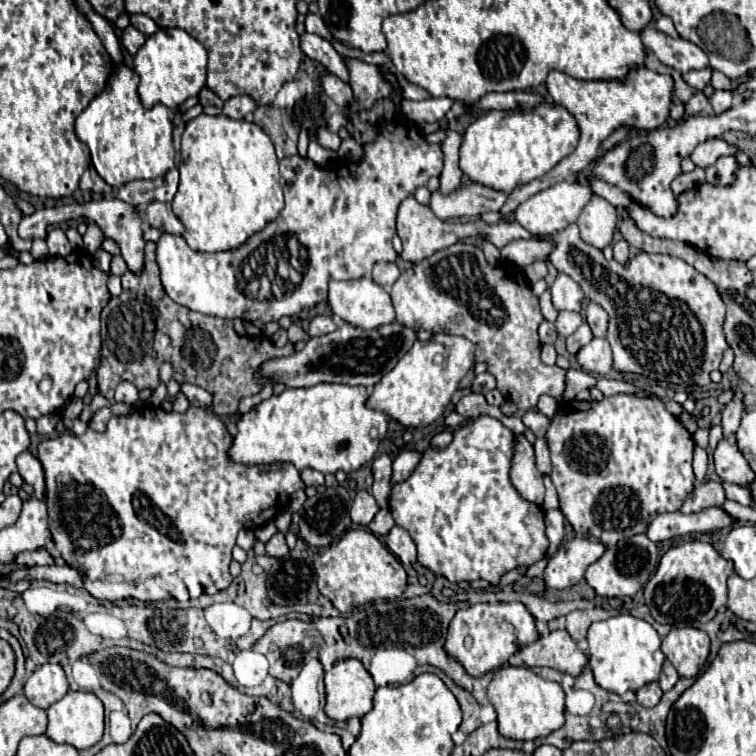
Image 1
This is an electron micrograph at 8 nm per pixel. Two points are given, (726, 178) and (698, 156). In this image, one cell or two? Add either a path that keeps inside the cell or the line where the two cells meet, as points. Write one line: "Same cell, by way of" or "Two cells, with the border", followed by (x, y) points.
Two cells, with the border (705, 169), (709, 168), (710, 166), (712, 166), (712, 164), (715, 164), (717, 161), (719, 161), (721, 157), (736, 157)

